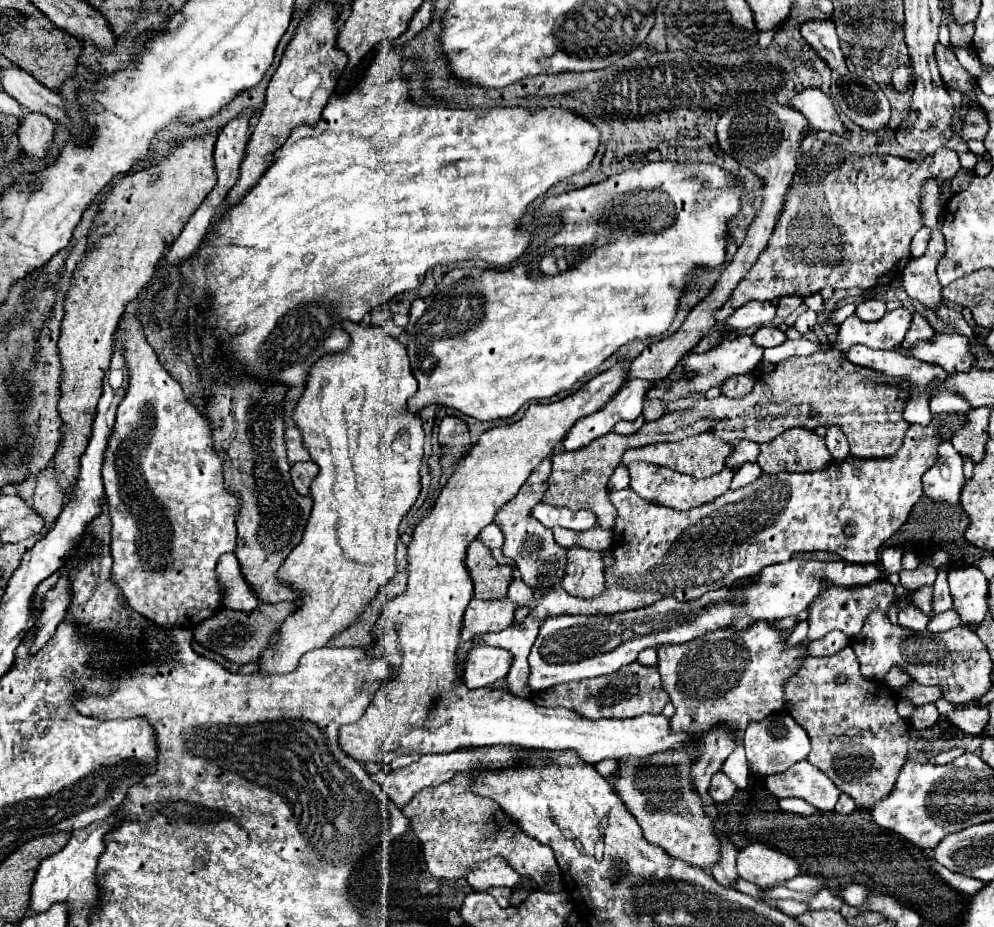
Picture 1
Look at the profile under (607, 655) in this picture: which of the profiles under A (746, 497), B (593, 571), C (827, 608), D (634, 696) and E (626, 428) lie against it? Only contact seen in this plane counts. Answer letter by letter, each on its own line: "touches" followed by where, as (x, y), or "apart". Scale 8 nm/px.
A: touches (608, 614)
B: apart
C: touches (826, 589)
D: touches (585, 679)
E: apart

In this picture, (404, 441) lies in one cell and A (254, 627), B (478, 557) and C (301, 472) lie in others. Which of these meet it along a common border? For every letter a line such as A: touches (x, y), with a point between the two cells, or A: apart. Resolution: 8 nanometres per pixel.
A: touches (275, 631)
B: apart
C: touches (315, 476)

